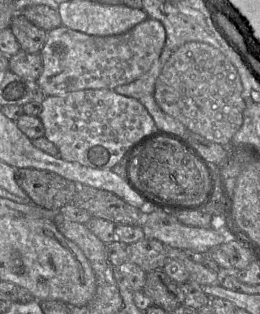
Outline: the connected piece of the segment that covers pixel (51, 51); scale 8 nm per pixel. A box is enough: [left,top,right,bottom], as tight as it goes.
[37,18,166,96]

